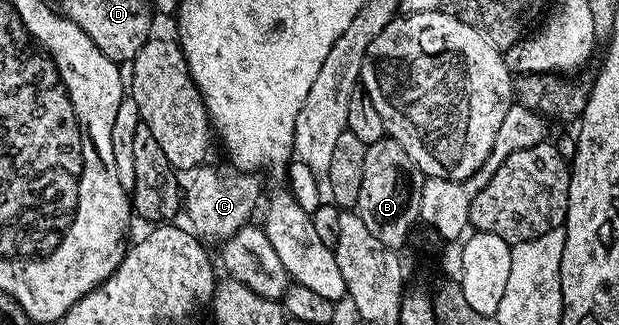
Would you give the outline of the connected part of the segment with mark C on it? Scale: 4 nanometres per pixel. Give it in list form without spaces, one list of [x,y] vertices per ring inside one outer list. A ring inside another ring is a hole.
[[[204,164],[190,175],[191,183],[185,186],[185,214],[187,210],[190,229],[204,243],[222,244],[252,221],[251,213],[259,202],[259,178],[255,172],[218,170],[211,165]]]

